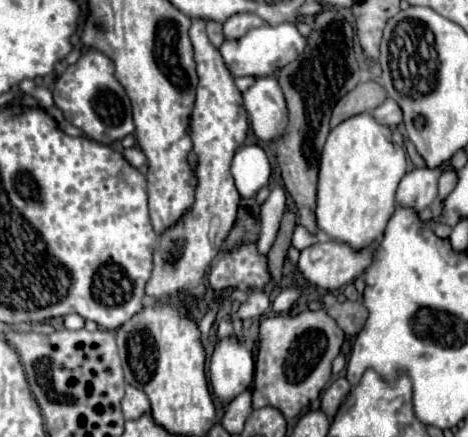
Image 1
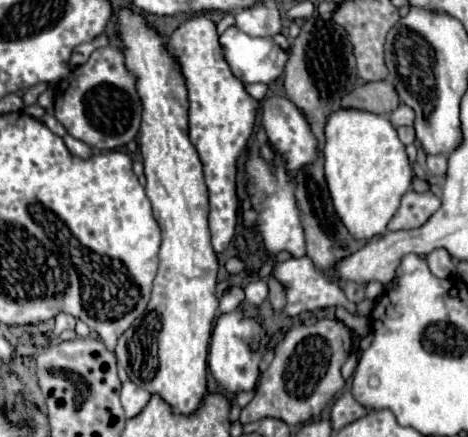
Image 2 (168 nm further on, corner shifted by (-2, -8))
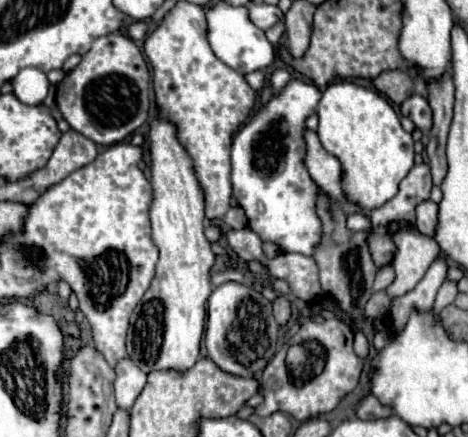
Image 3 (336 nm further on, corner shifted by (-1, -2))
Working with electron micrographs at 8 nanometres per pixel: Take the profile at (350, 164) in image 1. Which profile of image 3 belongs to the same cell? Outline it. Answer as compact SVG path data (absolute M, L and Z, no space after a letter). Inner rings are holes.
M334 82L326 88L318 110L318 136L322 146L342 162L342 188L348 200L372 210L396 196L400 180L414 166L414 142L402 128L390 102L354 82Z

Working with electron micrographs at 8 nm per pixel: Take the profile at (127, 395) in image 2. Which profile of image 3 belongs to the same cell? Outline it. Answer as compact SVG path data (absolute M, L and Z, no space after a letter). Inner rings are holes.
M122 358L122 362L118 362L118 366L114 366L116 378L114 378L114 394L116 394L116 404L118 408L130 410L134 400L138 398L138 394L142 392L144 384L146 384L146 374L142 370L138 370L138 366L134 362L130 362L130 358Z

